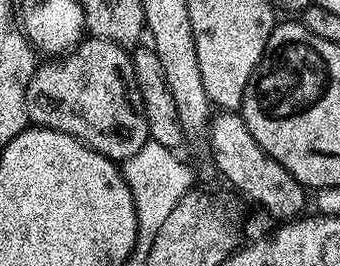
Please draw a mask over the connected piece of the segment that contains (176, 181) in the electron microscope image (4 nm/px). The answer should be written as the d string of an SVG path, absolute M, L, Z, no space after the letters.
M152 140L145 142L122 161L121 177L132 203L137 204L137 214L133 216L136 235L147 240L156 234L165 217L188 189L187 181L191 174L174 149Z

